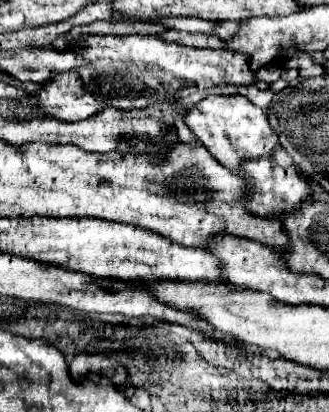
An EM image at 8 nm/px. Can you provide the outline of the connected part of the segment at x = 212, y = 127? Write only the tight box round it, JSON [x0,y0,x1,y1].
[185,96,279,176]

